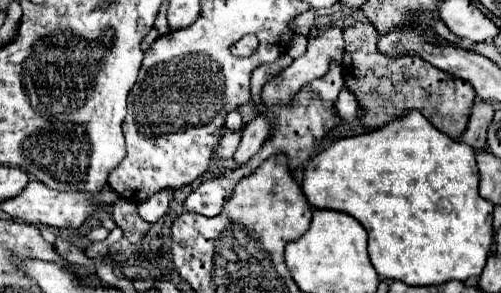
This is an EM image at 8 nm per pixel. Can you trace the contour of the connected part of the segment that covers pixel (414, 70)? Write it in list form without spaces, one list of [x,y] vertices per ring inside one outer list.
[[[353,23],[345,29],[345,57],[343,57],[343,77],[345,85],[355,93],[359,105],[365,109],[365,127],[383,127],[385,123],[417,109],[425,119],[437,127],[441,133],[459,139],[467,127],[471,105],[475,101],[475,91],[471,83],[457,79],[429,63],[421,57],[401,57],[389,59],[377,49],[379,33],[371,23]]]

